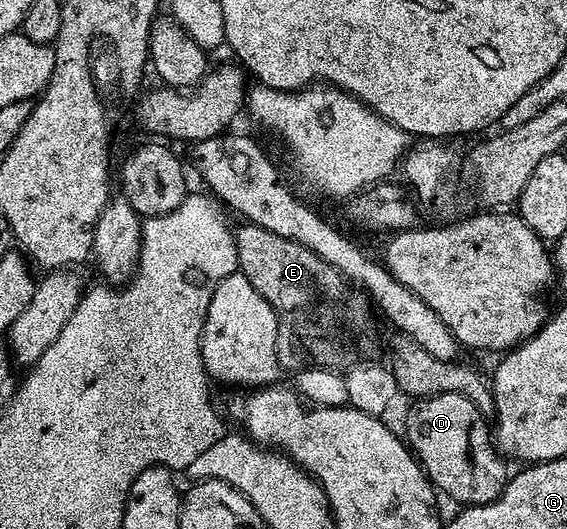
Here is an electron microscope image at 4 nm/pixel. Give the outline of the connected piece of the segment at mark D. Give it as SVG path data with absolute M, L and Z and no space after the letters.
M458 394L419 398L406 414L405 441L427 478L463 507L488 504L502 495L508 481L507 463L494 444L491 427L475 399Z

